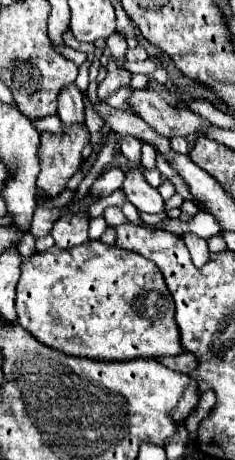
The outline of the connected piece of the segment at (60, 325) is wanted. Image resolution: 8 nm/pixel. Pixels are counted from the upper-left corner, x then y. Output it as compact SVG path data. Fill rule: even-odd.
M90 239L70 249L60 249L54 245L44 253L36 251L32 257L22 261L20 271L20 283L16 287L18 321L44 345L68 355L104 361L128 361L136 357L182 353L178 341L180 331L174 321L174 299L156 263L146 257L116 245L106 245L100 239Z

